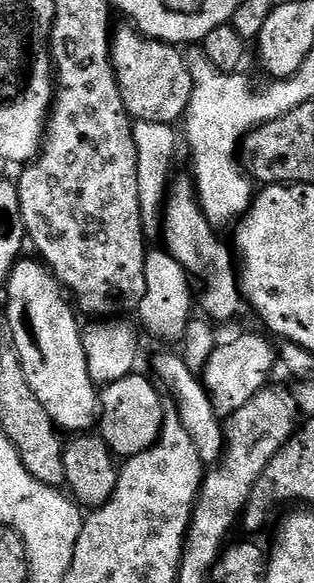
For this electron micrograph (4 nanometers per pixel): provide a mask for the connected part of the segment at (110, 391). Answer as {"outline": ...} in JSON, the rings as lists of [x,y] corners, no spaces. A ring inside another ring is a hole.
{"outline":[[[134,372],[115,383],[104,385],[101,390],[97,434],[112,455],[123,460],[137,456],[153,446],[163,427],[165,411],[163,398],[159,395],[160,387],[148,378],[140,372]]]}

